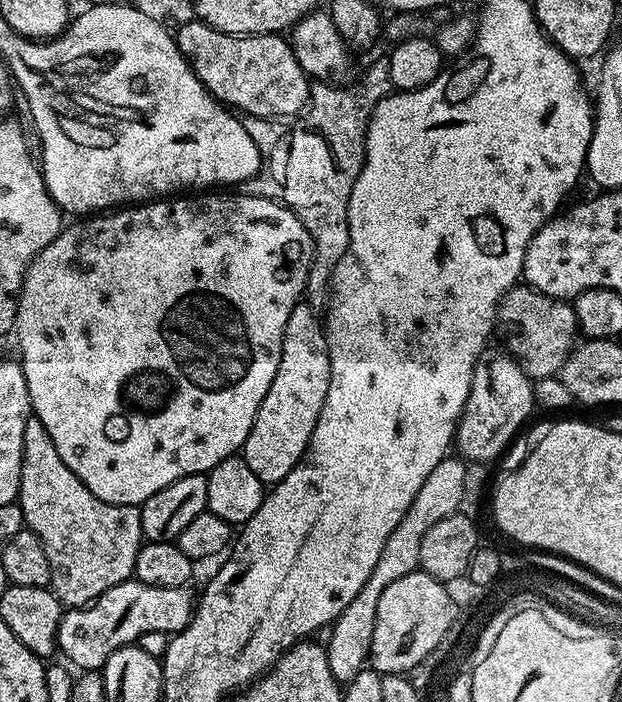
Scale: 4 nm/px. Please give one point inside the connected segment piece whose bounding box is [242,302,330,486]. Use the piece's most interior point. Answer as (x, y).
(282, 427)

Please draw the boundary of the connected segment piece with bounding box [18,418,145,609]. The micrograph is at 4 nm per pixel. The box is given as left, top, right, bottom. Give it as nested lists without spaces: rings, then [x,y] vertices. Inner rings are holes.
[[[35,418],[28,419],[22,434],[22,478],[18,503],[27,531],[38,534],[42,546],[46,546],[46,558],[50,562],[52,575],[50,587],[65,609],[93,604],[99,596],[106,594],[106,590],[118,586],[123,580],[133,579],[140,545],[145,543],[139,507],[99,500],[78,479],[74,470],[70,470],[70,466],[58,458],[58,450],[54,450],[54,441],[50,434],[46,434],[46,426]]]

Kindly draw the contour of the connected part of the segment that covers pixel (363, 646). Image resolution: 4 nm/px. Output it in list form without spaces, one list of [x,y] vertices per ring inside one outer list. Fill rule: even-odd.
[[[449,454],[444,457],[434,470],[430,470],[426,482],[422,482],[422,490],[414,494],[414,502],[410,502],[410,510],[402,514],[402,522],[394,526],[394,534],[386,538],[386,546],[382,546],[382,554],[378,554],[378,563],[374,570],[370,570],[370,578],[366,578],[366,586],[358,590],[354,602],[342,610],[337,620],[333,620],[330,631],[327,633],[326,647],[328,649],[328,661],[334,678],[346,686],[359,672],[365,671],[370,660],[372,650],[372,639],[374,638],[374,618],[378,614],[378,601],[382,599],[386,586],[398,582],[406,574],[417,571],[420,568],[422,558],[422,538],[442,518],[450,518],[461,511],[460,503],[464,500],[464,491],[468,488],[469,465],[463,459]],[[456,459],[456,460],[455,460]],[[332,632],[332,633],[331,633]]]

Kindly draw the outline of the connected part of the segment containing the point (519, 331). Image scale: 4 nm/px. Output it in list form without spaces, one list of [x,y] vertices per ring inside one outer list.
[[[517,286],[508,292],[498,320],[508,339],[507,351],[516,356],[525,371],[534,378],[555,377],[567,362],[578,337],[575,307],[569,301],[556,300],[527,286]]]

